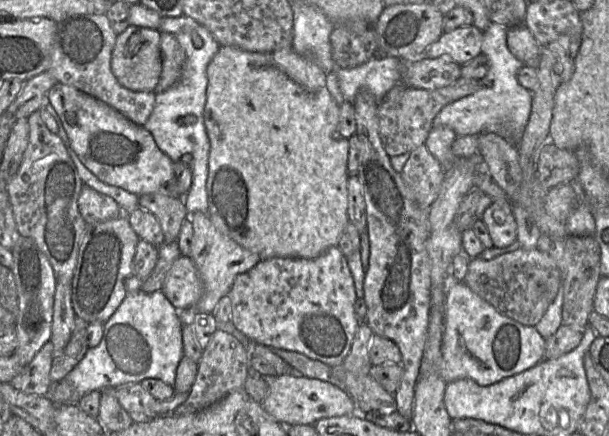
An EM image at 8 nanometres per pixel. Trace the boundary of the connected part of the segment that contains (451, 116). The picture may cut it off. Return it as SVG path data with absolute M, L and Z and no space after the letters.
M491 22L483 33L482 53L488 58L490 67L486 76L480 80L481 88L470 96L446 105L434 118L433 127L449 127L457 137L491 132L506 144L516 146L498 133L505 124L514 124L514 136L520 137L523 134L531 113L532 94L517 80L517 73L524 65L507 47L507 30Z

